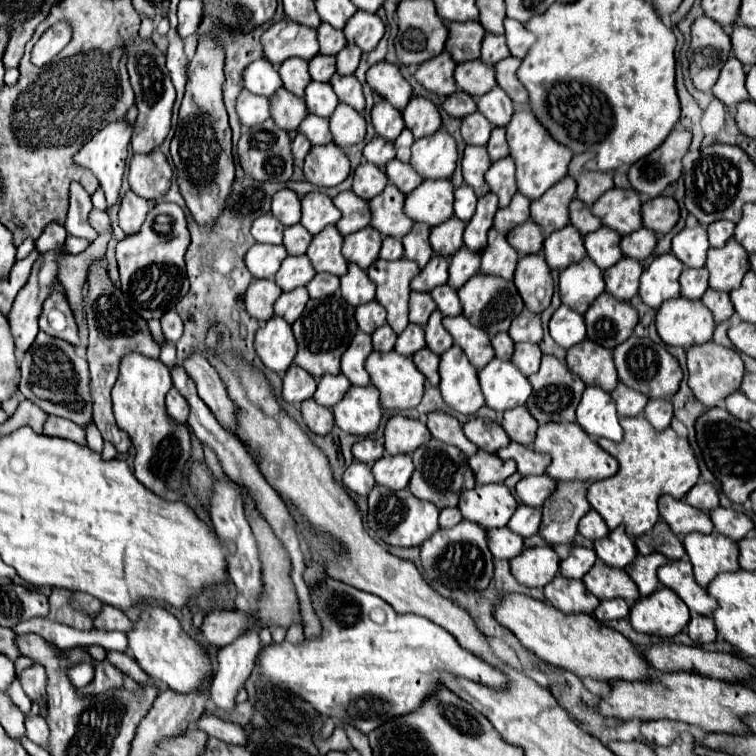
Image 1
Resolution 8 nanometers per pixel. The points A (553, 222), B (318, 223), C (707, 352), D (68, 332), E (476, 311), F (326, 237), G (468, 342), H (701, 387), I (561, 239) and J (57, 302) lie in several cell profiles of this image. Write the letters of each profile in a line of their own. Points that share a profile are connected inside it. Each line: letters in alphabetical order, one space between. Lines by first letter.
A
B
C H
D J
E
F
G
I

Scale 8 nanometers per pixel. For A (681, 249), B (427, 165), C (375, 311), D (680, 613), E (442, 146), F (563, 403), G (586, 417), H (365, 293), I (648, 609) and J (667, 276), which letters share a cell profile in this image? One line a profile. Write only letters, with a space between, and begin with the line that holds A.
A
B E
C
D I
F
G
H
J

